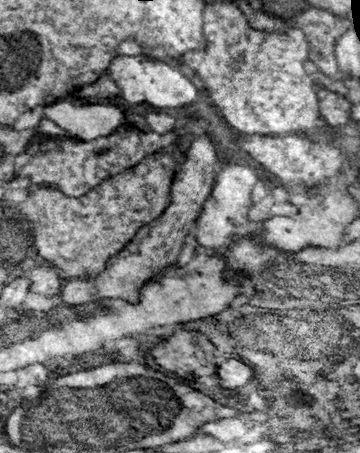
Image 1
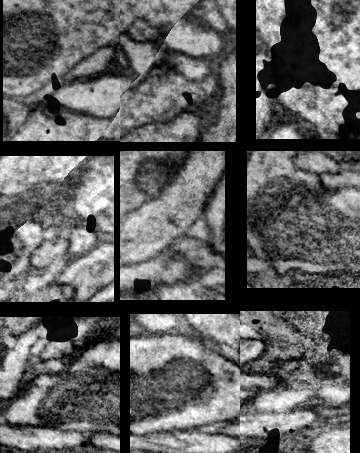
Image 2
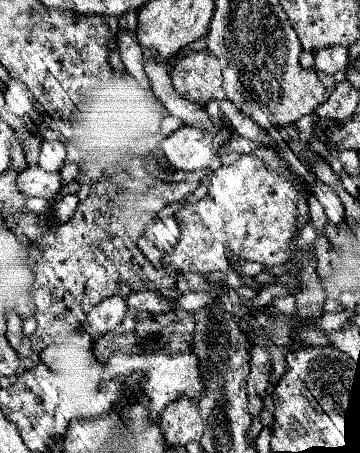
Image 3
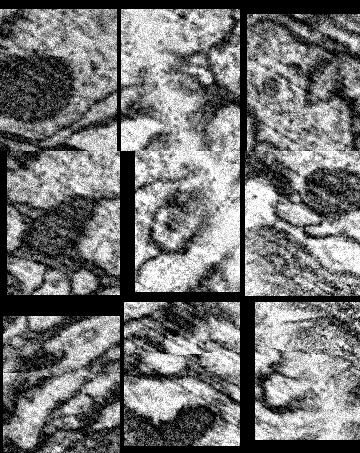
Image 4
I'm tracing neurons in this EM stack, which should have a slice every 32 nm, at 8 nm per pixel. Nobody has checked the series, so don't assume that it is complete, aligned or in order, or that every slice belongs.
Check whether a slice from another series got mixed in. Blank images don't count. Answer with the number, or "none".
3

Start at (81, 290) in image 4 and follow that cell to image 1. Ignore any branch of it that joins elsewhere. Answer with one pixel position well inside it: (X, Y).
(46, 280)

